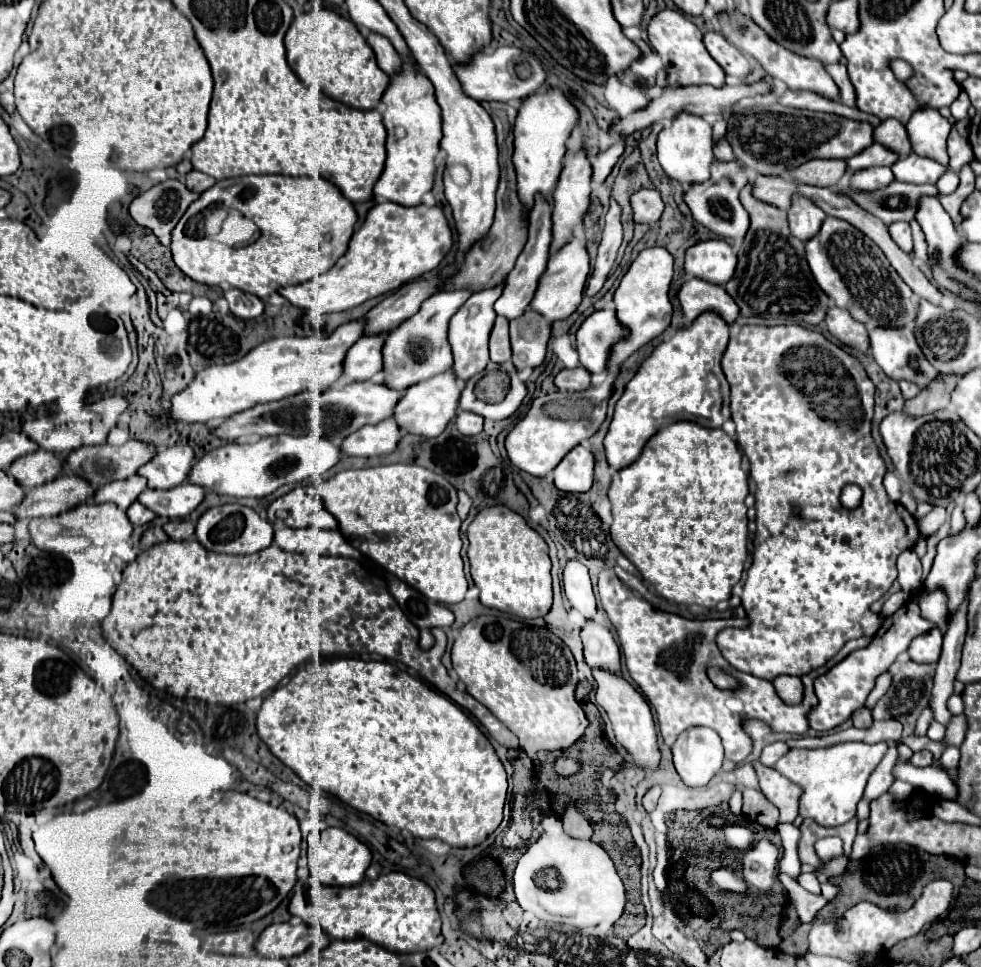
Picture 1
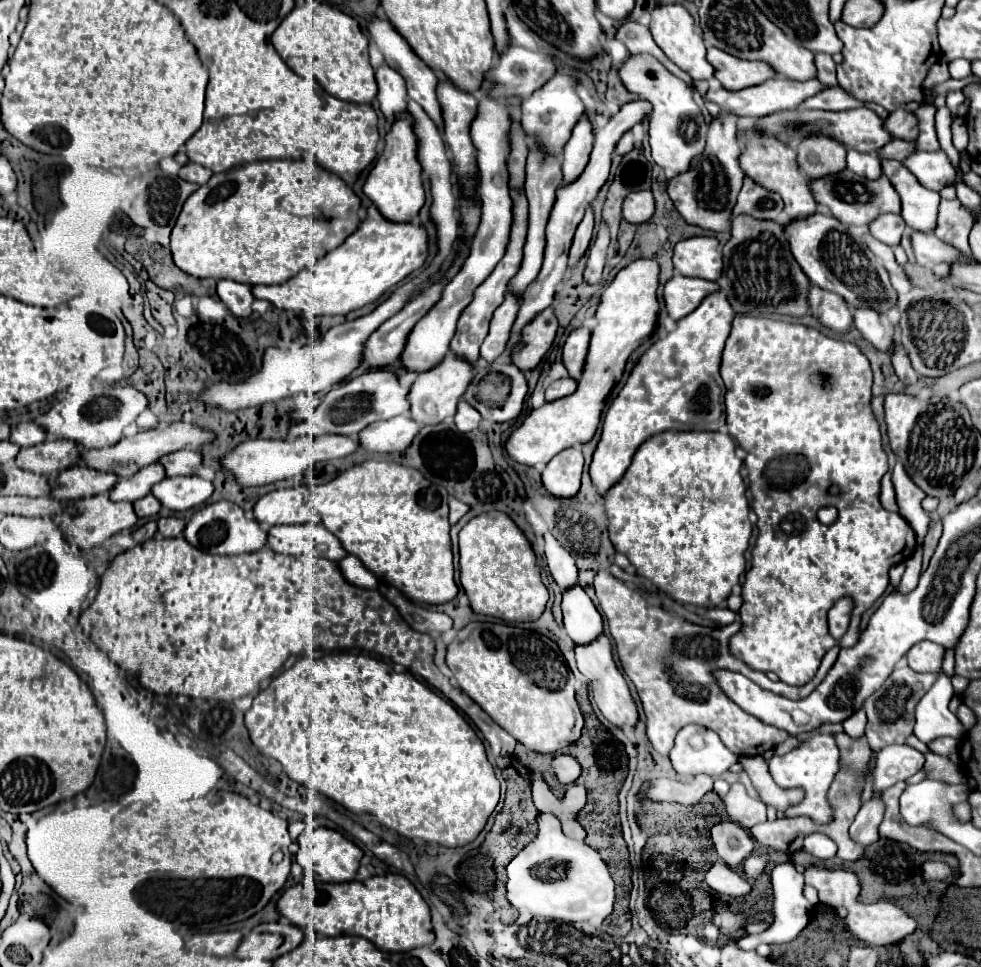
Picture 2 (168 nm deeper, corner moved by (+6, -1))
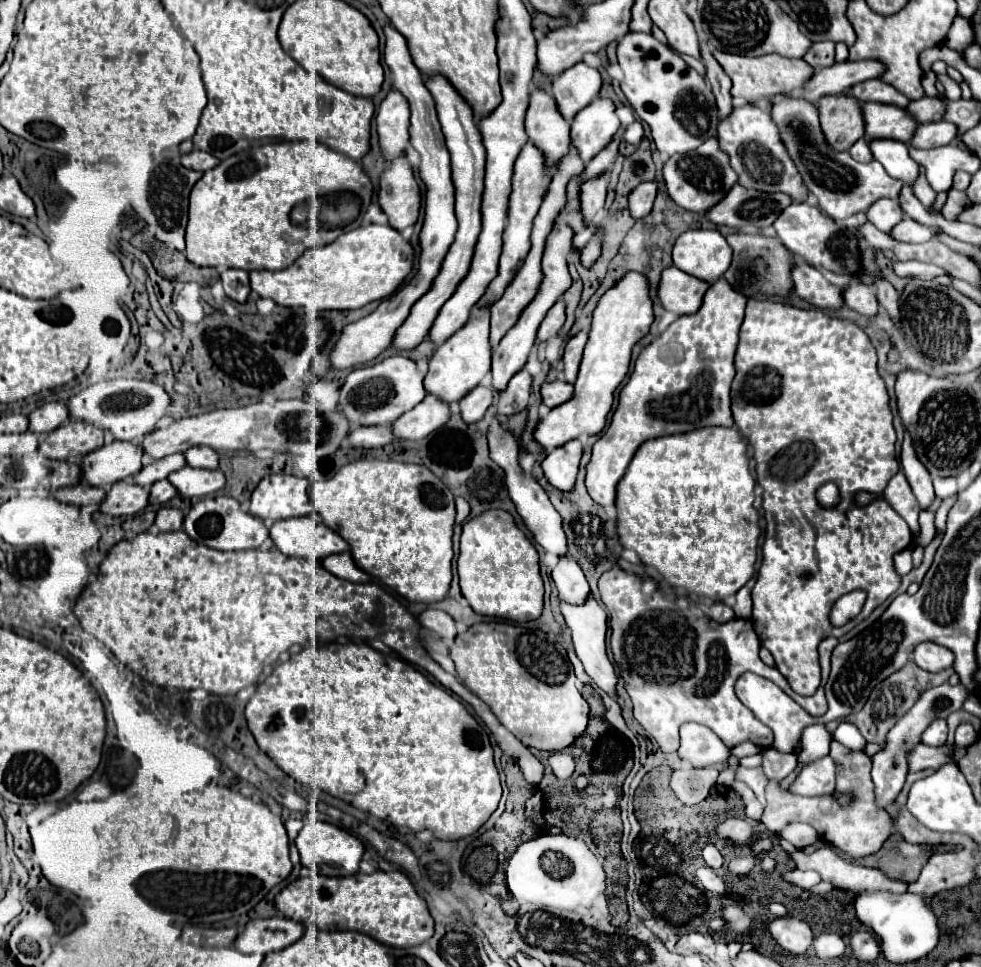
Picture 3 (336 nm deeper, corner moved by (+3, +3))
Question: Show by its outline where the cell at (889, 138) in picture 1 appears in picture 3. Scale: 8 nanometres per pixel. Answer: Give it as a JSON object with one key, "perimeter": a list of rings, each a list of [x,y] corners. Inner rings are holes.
{"perimeter":[[[939,94],[939,96],[923,96],[919,100],[913,100],[909,106],[907,106],[909,114],[919,122],[937,122],[945,116],[945,94]]]}

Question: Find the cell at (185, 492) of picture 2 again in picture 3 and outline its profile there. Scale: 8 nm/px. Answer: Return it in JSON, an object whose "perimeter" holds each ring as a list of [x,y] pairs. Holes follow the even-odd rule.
{"perimeter":[[[183,466],[181,470],[169,474],[169,482],[179,490],[181,496],[201,498],[221,490],[225,486],[225,474],[221,470],[201,470]]]}

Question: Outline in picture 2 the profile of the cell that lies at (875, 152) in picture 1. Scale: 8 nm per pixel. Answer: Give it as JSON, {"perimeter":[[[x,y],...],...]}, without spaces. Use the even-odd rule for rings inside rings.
{"perimeter":[[[892,140],[888,142],[888,146],[884,146],[884,150],[878,150],[878,158],[884,160],[904,160],[908,154],[914,152],[914,144],[912,142],[904,142],[904,140]]]}

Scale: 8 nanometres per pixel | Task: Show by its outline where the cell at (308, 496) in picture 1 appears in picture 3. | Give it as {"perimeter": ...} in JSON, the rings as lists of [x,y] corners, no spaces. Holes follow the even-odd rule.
{"perimeter":[[[291,474],[265,476],[251,494],[249,514],[261,520],[273,520],[269,516],[291,518],[309,516],[315,508],[309,498],[309,480]]]}

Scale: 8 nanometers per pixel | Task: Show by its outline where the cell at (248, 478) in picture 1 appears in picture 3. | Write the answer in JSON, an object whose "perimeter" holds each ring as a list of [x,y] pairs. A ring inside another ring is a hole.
{"perimeter":[[[363,426],[351,430],[349,440],[357,448],[379,448],[389,442],[395,442],[397,436],[393,434],[391,426]]]}

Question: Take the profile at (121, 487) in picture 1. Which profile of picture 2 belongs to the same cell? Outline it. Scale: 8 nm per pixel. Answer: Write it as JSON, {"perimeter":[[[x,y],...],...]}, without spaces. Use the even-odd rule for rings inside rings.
{"perimeter":[[[152,464],[152,466],[146,466],[144,470],[138,470],[134,476],[120,480],[108,492],[108,496],[112,498],[112,502],[134,502],[138,498],[148,496],[150,488],[162,478],[164,478],[164,468],[158,464]]]}

